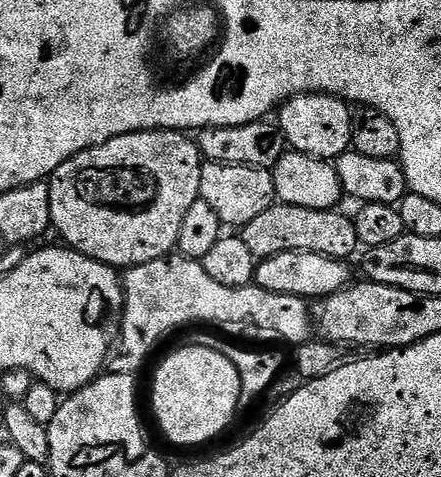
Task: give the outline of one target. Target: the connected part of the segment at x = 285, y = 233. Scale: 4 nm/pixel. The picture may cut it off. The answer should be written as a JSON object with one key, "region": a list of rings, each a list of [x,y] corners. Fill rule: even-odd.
{"region":[[[279,202],[262,210],[258,218],[252,219],[247,226],[239,229],[238,235],[242,242],[246,242],[246,250],[250,250],[250,254],[254,254],[257,261],[270,258],[274,254],[313,252],[348,262],[356,248],[361,247],[356,233],[356,222],[351,215],[343,216],[340,210],[306,210],[306,206],[290,206]]]}

